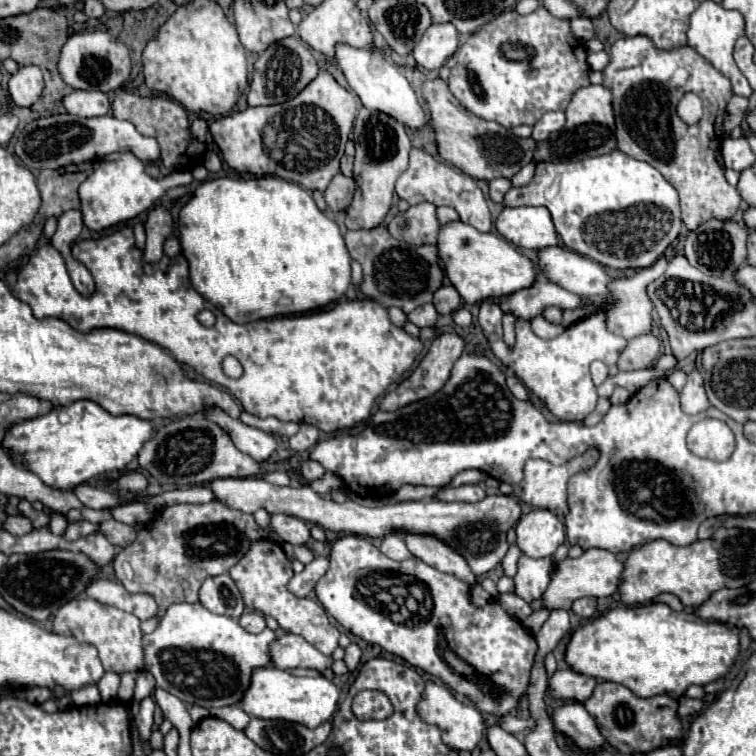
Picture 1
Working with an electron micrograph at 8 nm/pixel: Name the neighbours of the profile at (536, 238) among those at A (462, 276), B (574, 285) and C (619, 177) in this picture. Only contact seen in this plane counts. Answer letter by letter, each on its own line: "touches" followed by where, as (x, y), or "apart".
A: touches (504, 238)
B: touches (548, 246)
C: touches (546, 209)

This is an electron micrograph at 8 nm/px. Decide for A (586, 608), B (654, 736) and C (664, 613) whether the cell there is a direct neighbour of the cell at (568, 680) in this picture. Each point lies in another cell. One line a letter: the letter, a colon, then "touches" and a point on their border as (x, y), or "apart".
A: apart
B: touches (592, 693)
C: touches (584, 674)

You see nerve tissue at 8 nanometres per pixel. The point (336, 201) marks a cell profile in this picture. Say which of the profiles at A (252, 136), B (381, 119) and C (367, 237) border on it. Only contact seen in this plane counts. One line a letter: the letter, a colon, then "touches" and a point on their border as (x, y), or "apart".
A: touches (330, 180)
B: touches (352, 194)
C: apart

